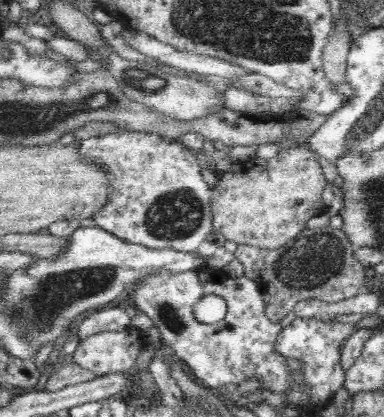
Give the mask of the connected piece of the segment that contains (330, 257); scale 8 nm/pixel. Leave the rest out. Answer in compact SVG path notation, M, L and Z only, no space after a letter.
M326 225L321 228L305 229L280 248L259 249L241 244L234 256L242 263L244 275L254 280L261 289L261 296L264 296L266 302L267 316L272 321L281 321L289 312L296 311L299 302L307 299L331 304L359 294L365 276L363 273L364 266L356 260L356 250L354 243L351 242L349 235L343 229Z

